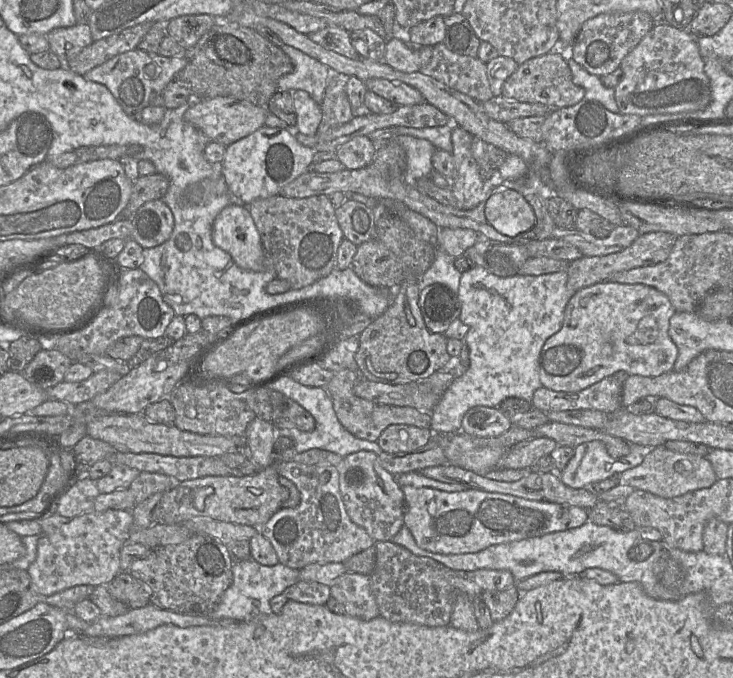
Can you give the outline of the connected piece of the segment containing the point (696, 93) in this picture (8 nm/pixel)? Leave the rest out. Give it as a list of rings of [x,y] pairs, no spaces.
[[[657,21],[624,57],[622,80],[614,88],[621,114],[640,117],[656,114],[683,116],[705,109],[712,100],[710,81],[704,70],[696,38],[689,30]]]

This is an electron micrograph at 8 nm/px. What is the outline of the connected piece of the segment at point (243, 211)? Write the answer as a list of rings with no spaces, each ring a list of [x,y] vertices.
[[[233,200],[226,206],[214,220],[212,240],[215,246],[227,252],[241,269],[259,272],[270,267],[247,205]]]

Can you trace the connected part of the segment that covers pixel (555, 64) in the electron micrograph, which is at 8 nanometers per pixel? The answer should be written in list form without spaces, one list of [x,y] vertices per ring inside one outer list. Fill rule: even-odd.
[[[557,48],[542,56],[531,58],[520,64],[502,86],[501,96],[510,101],[540,103],[549,109],[558,109],[577,104],[585,97],[583,88],[572,81],[567,63],[568,53]]]

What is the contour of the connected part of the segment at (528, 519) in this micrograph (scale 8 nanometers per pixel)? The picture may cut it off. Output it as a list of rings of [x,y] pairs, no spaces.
[[[401,486],[401,488],[405,501],[404,526],[409,529],[420,548],[439,554],[476,553],[495,544],[535,538],[577,528],[588,521],[588,511],[584,508],[547,501],[534,501],[509,494],[472,488],[458,492],[445,492],[428,487]]]

